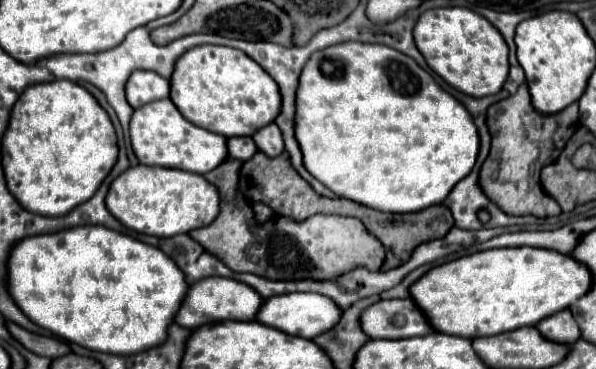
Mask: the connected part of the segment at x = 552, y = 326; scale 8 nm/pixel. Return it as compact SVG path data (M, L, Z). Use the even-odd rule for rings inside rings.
M568 310L556 312L556 316L548 316L548 320L540 320L536 330L560 344L574 344L580 338L580 328Z

